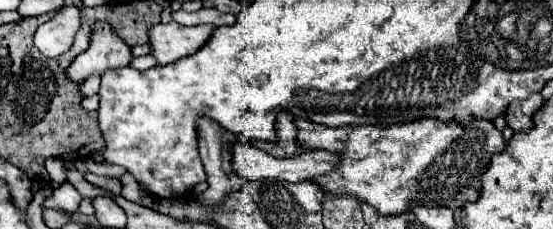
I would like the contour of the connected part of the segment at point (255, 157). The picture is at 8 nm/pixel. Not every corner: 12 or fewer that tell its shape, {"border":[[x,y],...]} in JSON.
{"border":[[234,143],[234,169],[244,181],[290,183],[332,171],[338,155],[302,151],[276,159]]}

